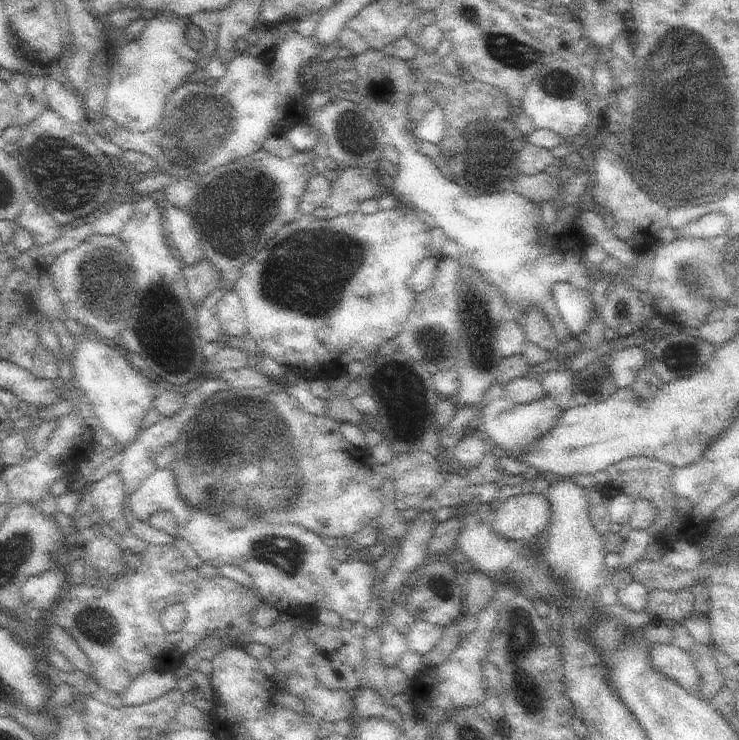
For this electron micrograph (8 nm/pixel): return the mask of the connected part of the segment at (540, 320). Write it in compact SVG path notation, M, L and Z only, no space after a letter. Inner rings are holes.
M529 308L527 314L521 318L521 324L525 328L525 338L529 344L535 344L551 354L557 350L557 346L559 346L557 334L541 310Z

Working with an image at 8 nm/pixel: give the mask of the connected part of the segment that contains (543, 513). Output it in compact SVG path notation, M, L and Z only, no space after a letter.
M535 490L531 494L519 494L519 496L509 496L503 500L503 504L497 506L495 518L493 518L493 530L511 542L529 542L535 536L539 536L545 526L551 522L551 504L545 494L537 494Z

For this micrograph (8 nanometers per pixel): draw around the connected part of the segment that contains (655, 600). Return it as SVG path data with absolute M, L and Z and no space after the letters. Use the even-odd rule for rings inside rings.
M651 590L645 612L649 614L651 622L667 622L667 624L683 624L695 612L695 596L689 590L681 592L663 592Z

